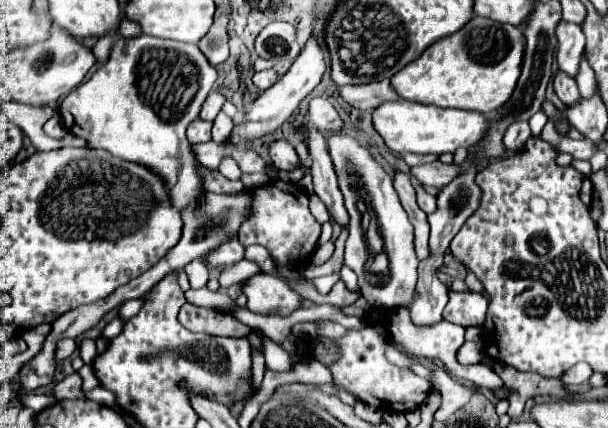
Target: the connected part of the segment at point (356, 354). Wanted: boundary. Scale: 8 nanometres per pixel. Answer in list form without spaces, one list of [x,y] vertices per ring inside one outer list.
[[[373,316],[367,318],[367,328],[347,330],[347,334],[337,340],[341,356],[327,366],[333,376],[333,384],[345,388],[357,400],[371,404],[379,410],[409,412],[419,408],[429,394],[429,382],[421,380],[413,370],[403,370],[387,362],[385,348],[393,346],[393,342],[387,340],[387,330],[383,328],[383,324],[371,322],[371,318]]]

